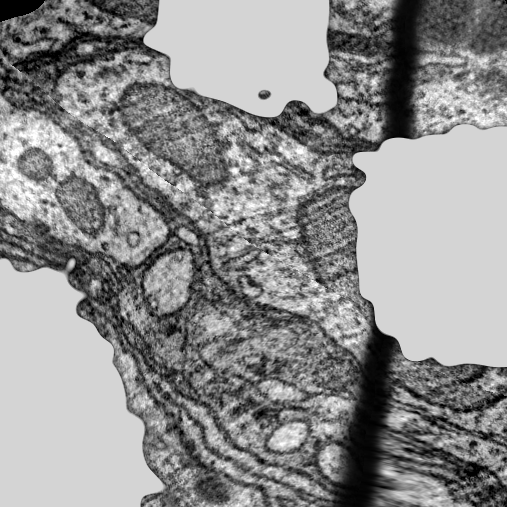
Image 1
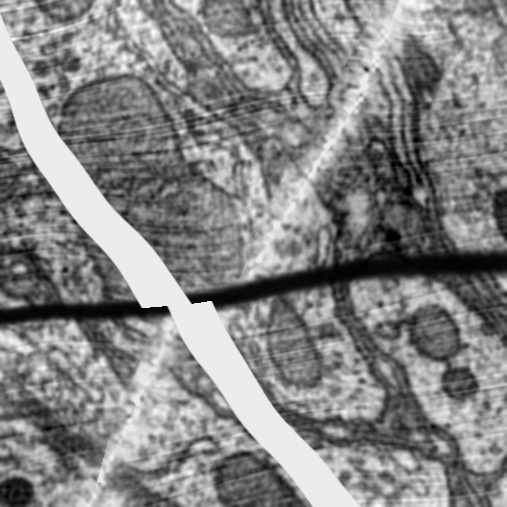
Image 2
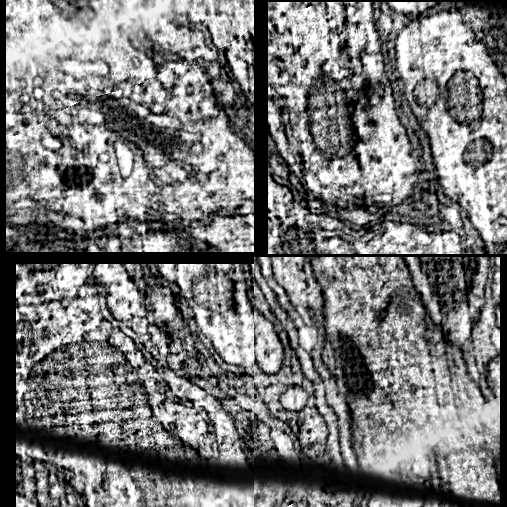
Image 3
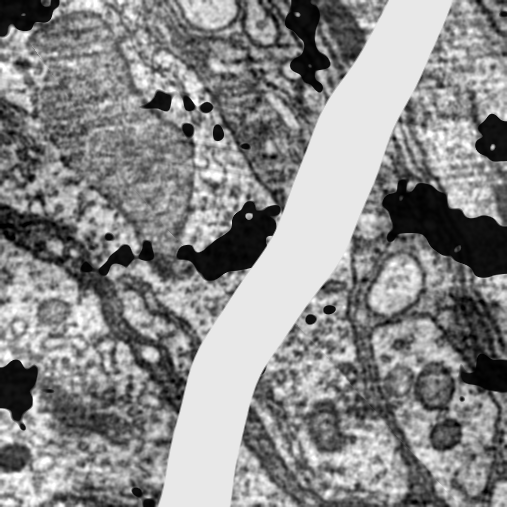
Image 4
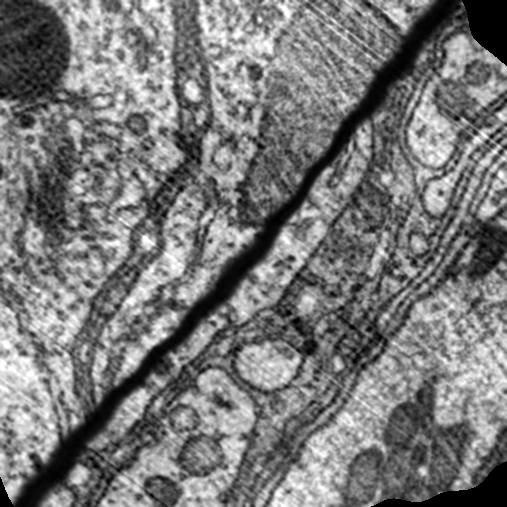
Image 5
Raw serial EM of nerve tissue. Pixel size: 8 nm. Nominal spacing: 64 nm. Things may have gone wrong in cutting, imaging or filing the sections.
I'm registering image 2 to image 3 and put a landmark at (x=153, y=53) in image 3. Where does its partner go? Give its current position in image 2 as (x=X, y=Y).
(x=111, y=353)

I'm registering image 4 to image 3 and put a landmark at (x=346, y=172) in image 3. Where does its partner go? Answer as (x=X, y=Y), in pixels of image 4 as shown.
(x=339, y=471)

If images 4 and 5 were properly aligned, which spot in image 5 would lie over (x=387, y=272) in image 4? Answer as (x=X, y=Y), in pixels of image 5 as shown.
(x=274, y=347)

